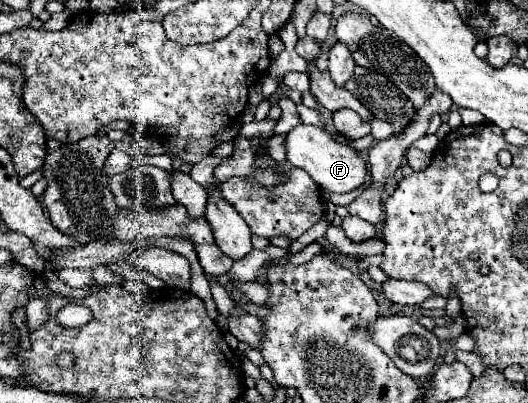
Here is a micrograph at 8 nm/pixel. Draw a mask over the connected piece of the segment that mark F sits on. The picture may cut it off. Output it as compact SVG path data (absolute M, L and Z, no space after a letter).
M300 123L286 135L284 145L286 145L286 159L294 167L306 171L314 179L314 183L318 183L324 191L348 193L348 191L358 189L366 181L368 169L366 169L364 159L350 147L338 145L334 137L322 127Z

